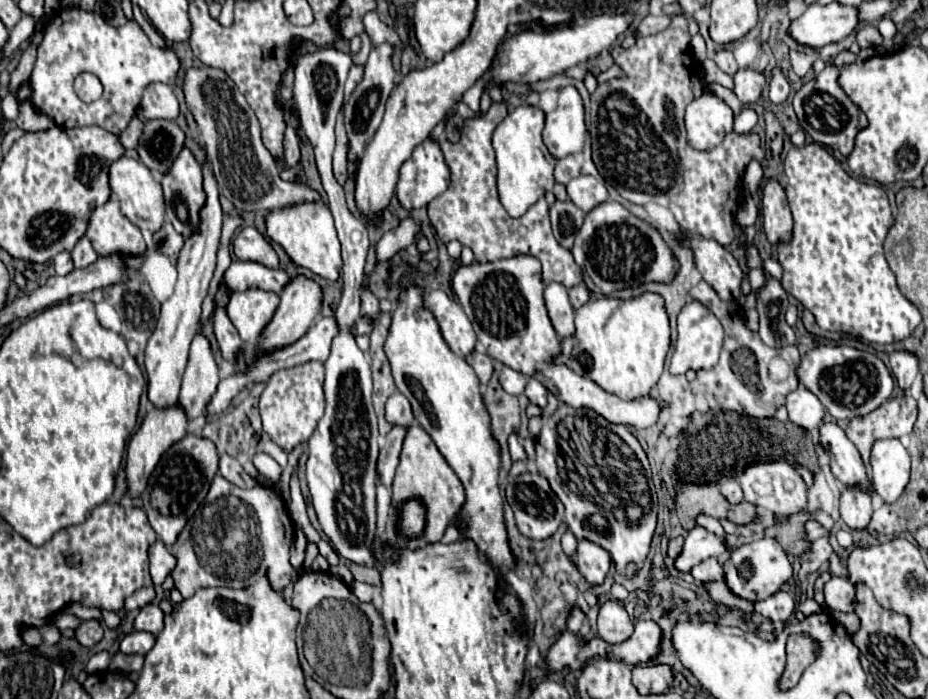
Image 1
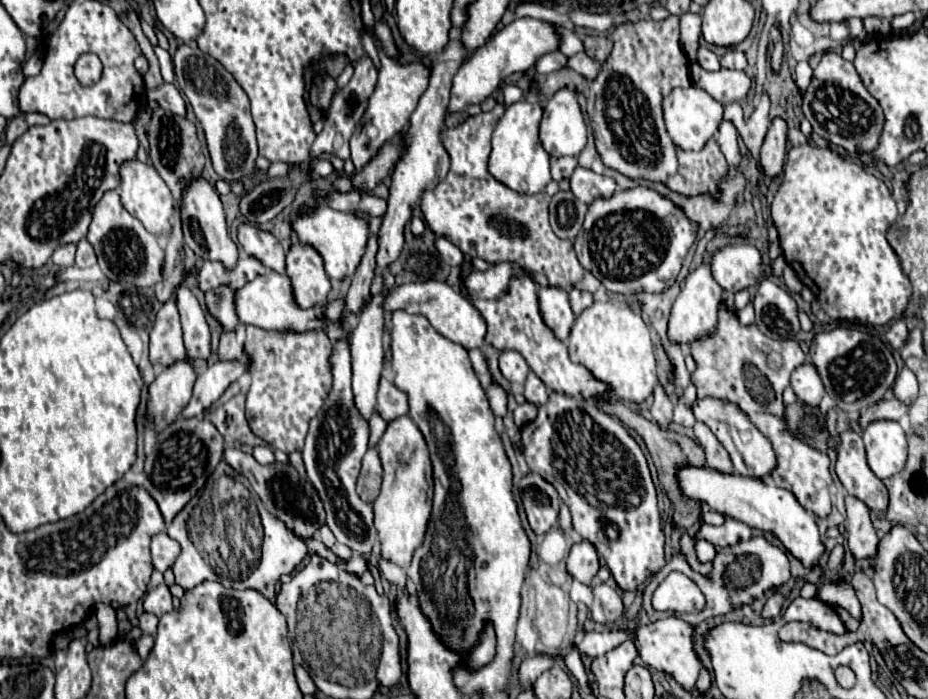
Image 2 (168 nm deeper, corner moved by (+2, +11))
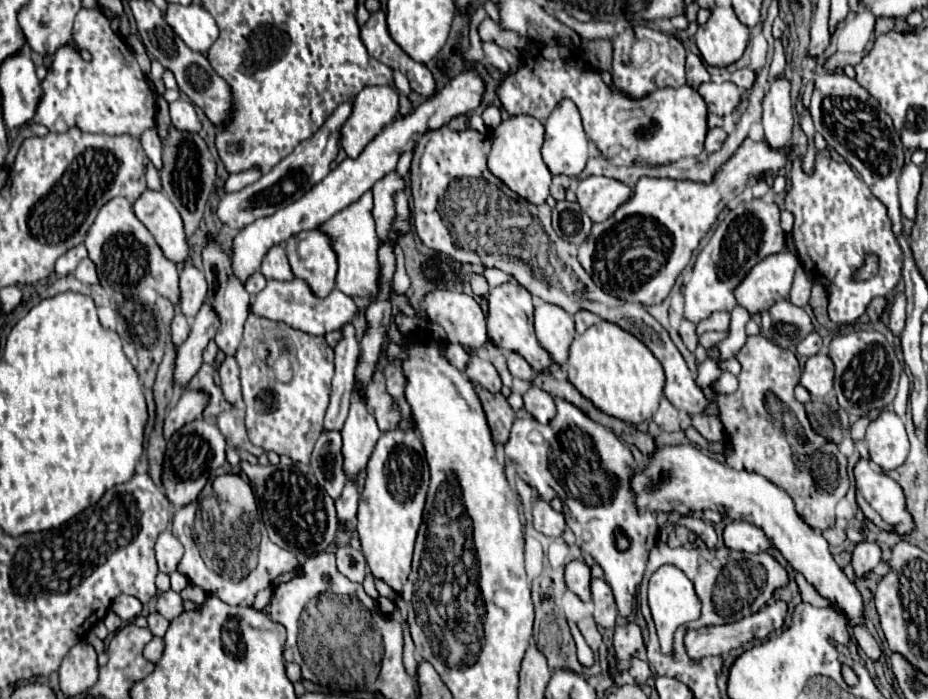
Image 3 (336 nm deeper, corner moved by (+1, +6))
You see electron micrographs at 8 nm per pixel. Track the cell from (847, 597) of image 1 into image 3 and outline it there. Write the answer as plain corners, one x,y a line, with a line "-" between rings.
854,626
852,630
854,630
854,638
856,638
858,646
866,652
866,656
872,658
872,660
878,660
880,654
882,654
882,652
880,652
880,646
878,646
878,642
872,638
872,634
866,630
866,626

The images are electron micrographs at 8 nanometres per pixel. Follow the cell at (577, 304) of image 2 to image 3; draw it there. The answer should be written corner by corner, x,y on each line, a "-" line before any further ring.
580,310
578,314
574,314
574,318
576,318
576,332
578,334
582,334
588,326
592,326
592,324
596,324
600,320
596,314
590,314
588,310

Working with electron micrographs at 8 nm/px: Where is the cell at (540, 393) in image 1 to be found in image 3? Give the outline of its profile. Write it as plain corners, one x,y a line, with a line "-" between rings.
530,386
530,390
524,394
524,408
542,424
550,422
552,416
556,414
554,408
554,400
550,394
546,394
542,388
538,386

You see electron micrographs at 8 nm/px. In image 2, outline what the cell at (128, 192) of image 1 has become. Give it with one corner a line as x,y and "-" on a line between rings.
133,159
121,167
121,203
133,217
137,217
145,225
149,233
157,237
169,235
171,215
173,215
173,195
151,165

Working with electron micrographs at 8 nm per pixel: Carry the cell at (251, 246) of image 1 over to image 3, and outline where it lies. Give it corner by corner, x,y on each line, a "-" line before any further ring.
272,246
262,264
260,264
260,272
266,276
266,278
274,278
274,280
292,280
294,274
290,270
290,264
288,264
288,258
286,258
286,252
282,246

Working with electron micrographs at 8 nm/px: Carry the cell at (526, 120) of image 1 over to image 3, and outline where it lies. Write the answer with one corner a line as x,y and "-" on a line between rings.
528,114
510,116
492,134
492,150
488,154
488,170
500,178
512,192
526,198
532,204
546,202
550,194
552,174
540,156
544,140
544,124

